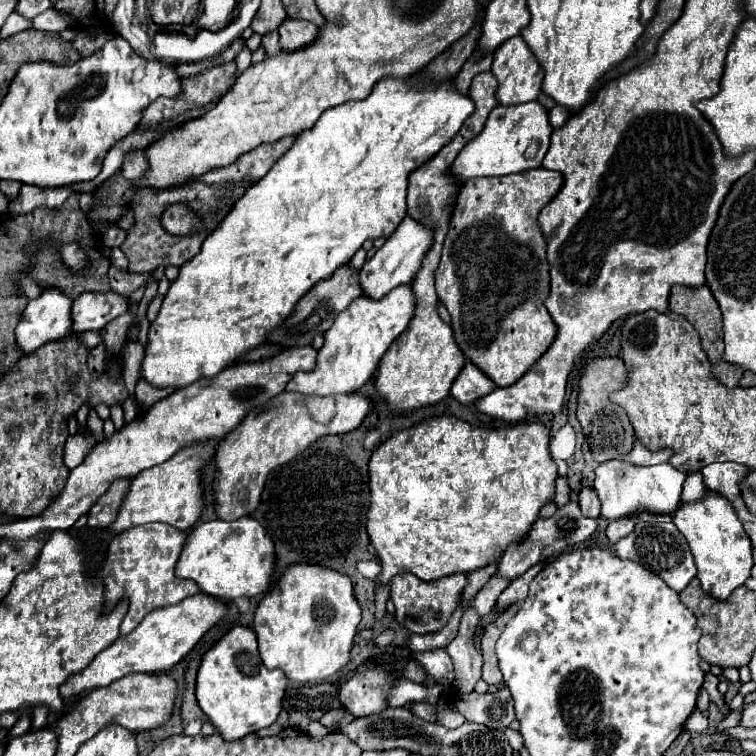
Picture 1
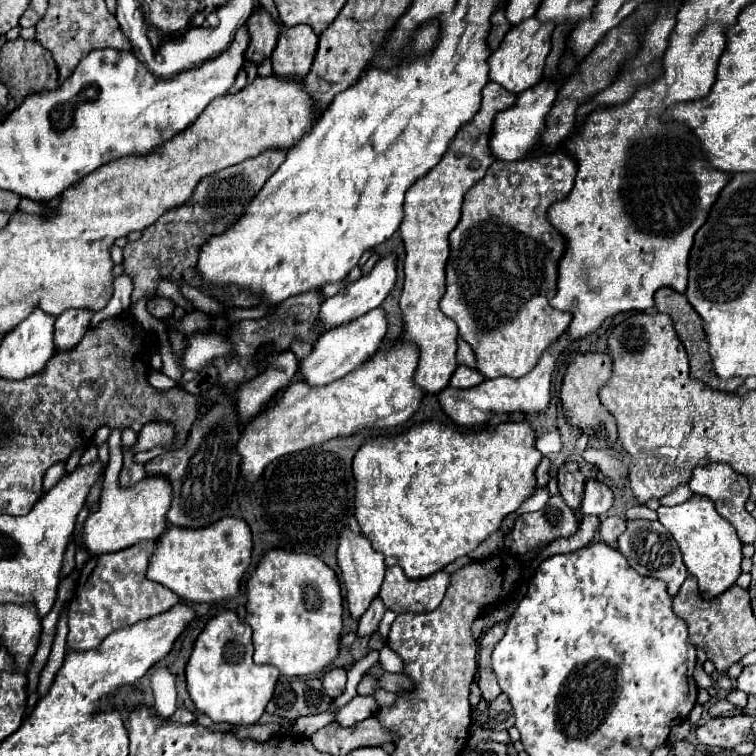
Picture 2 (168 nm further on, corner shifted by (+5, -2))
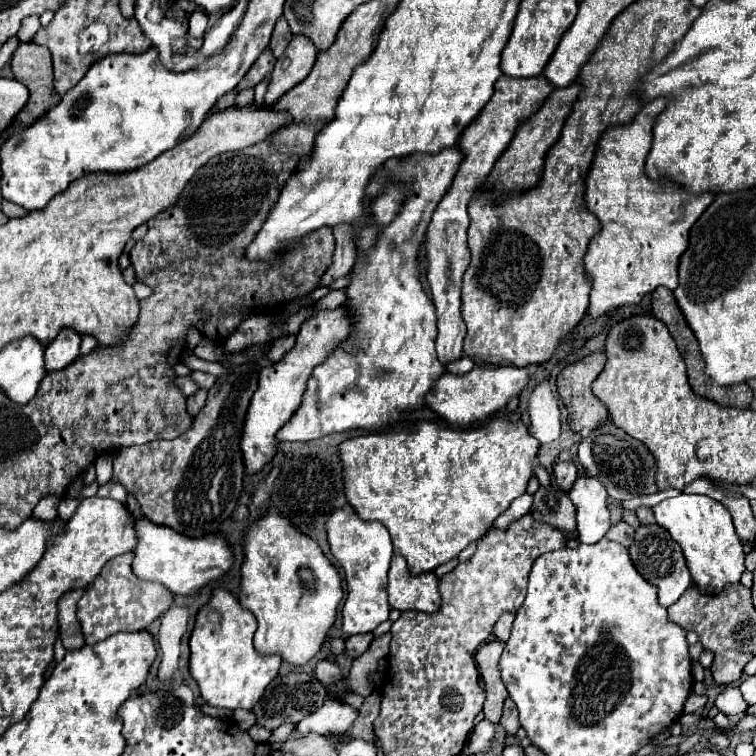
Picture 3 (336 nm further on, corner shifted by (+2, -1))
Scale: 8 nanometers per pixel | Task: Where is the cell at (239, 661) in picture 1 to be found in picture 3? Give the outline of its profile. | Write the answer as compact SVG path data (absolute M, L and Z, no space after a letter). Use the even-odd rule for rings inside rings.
M214 589L210 601L198 611L196 627L190 637L190 675L200 687L202 699L212 707L224 709L252 709L268 683L278 675L280 655L258 655L252 645L256 631L256 619L250 611L242 609L238 599L226 589ZM210 611L222 613L220 623L210 623L206 615Z

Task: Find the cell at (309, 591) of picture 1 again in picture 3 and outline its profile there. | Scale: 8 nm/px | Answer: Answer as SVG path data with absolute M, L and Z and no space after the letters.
M274 507L248 527L242 545L244 561L238 601L258 619L254 647L264 655L278 653L292 665L308 663L320 651L344 597L338 569L326 559L314 539L290 527Z

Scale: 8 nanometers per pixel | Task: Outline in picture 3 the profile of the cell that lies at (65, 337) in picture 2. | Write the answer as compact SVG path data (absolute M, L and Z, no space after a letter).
M62 329L62 333L44 351L46 371L58 371L62 367L68 367L70 363L74 363L74 359L78 359L78 353L80 353L80 337L74 331L64 333Z

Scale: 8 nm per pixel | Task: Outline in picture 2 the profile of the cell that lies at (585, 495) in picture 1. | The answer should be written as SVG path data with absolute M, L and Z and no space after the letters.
M567 462L559 468L559 490L563 500L567 502L567 506L571 510L579 510L579 504L583 502L583 488L585 488L585 480L583 474L579 472L575 462Z

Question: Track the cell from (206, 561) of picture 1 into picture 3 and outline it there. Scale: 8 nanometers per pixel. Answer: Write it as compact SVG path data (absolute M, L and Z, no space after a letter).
M136 519L134 525L136 525L134 529L138 539L134 547L134 561L132 561L134 575L144 581L158 581L176 595L194 595L206 583L224 575L234 563L232 551L222 535L192 539L186 535L178 535L170 527L150 523L148 519Z

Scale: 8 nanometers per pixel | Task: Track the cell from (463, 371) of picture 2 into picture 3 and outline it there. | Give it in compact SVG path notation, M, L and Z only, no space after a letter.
M462 357L460 361L454 361L454 363L450 363L450 367L446 367L446 371L454 373L454 375L462 375L472 369L474 369L474 361L470 357Z

